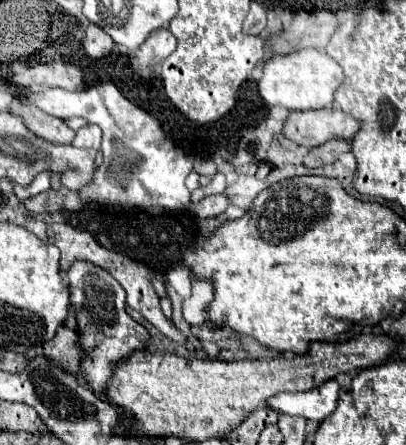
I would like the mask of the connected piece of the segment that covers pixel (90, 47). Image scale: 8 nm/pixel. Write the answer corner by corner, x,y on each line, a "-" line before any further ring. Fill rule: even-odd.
90,23
88,29
86,29
86,37
84,37
82,45
84,45
84,51
86,51
92,59
100,59
100,57
104,57
106,53
112,51
114,41
110,39
110,35
108,35
106,31
102,31
98,25

